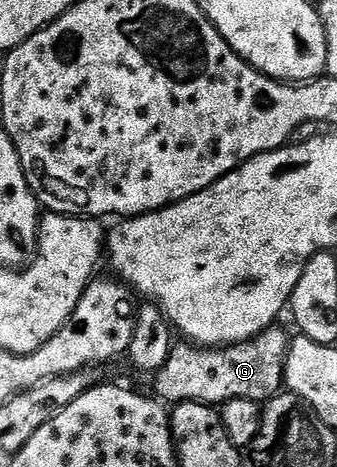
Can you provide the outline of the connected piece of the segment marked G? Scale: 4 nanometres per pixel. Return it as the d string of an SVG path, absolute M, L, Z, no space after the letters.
M274 327L238 345L198 347L192 343L174 344L167 363L155 374L156 396L166 402L198 401L214 407L231 399L268 402L282 392L285 384L285 356L290 340L290 334Z

